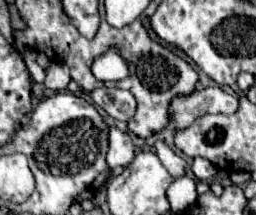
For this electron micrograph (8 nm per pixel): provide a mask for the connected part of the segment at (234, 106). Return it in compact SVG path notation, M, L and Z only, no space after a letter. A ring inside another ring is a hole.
M198 88L190 96L174 98L172 126L186 128L202 114L234 114L238 110L238 94L228 94L222 88Z

